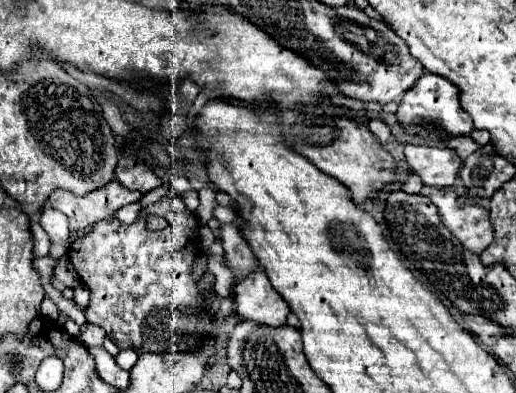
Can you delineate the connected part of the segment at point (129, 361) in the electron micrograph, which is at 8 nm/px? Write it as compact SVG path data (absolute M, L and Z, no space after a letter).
M126 349L126 351L120 351L114 359L116 359L116 365L118 365L120 369L126 369L126 371L128 371L128 369L136 363L138 355L136 355L134 349Z

